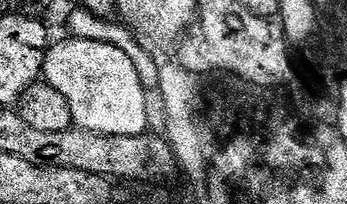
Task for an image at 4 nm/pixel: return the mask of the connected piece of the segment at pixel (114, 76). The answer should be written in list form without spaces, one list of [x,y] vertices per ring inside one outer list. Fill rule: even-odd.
[[[65,39],[61,44],[53,43],[44,53],[42,76],[58,94],[62,94],[62,98],[66,98],[66,102],[70,102],[73,125],[85,132],[140,138],[144,118],[142,100],[137,98],[137,92],[141,86],[124,88],[124,84],[134,84],[124,82],[124,78],[140,78],[130,56],[122,49],[114,50],[114,45],[106,42]],[[116,92],[120,92],[118,98]]]

